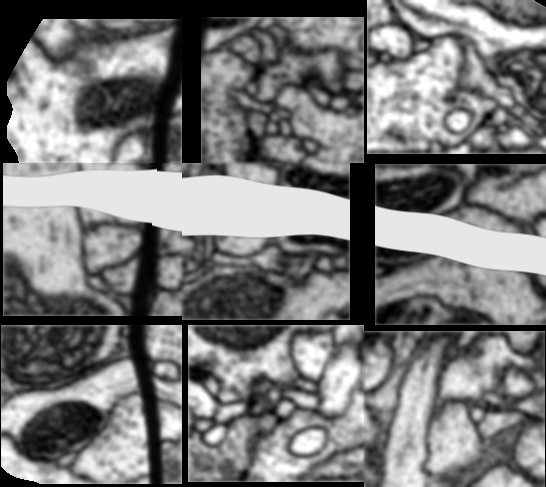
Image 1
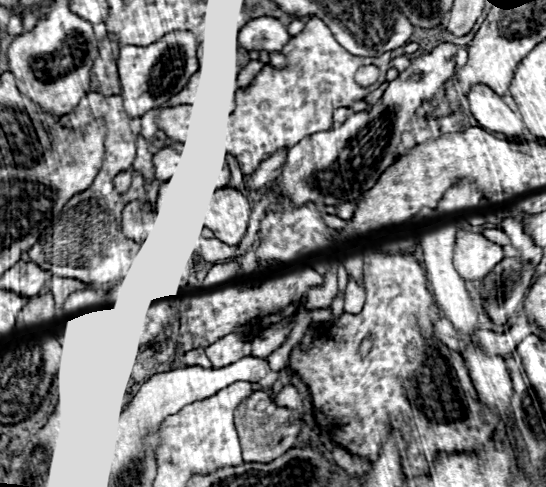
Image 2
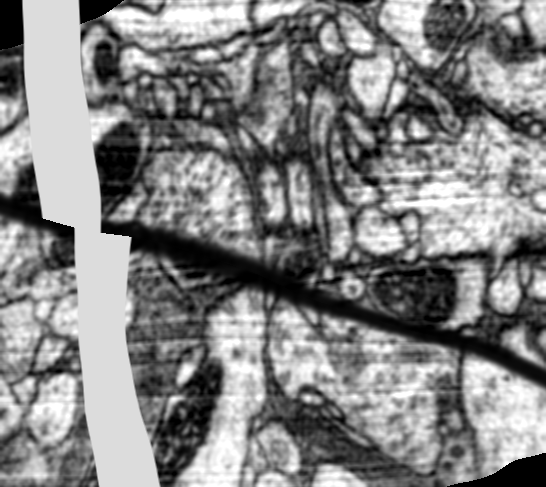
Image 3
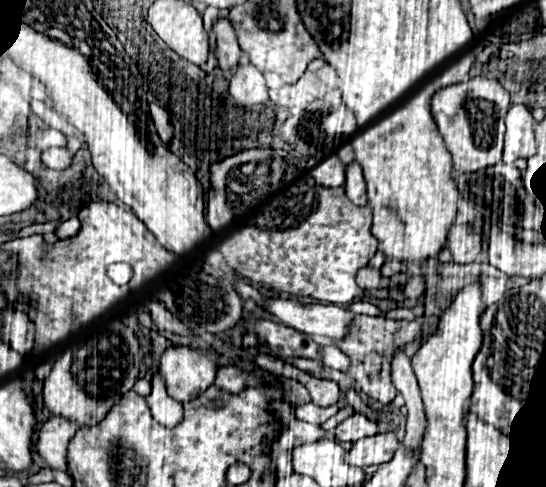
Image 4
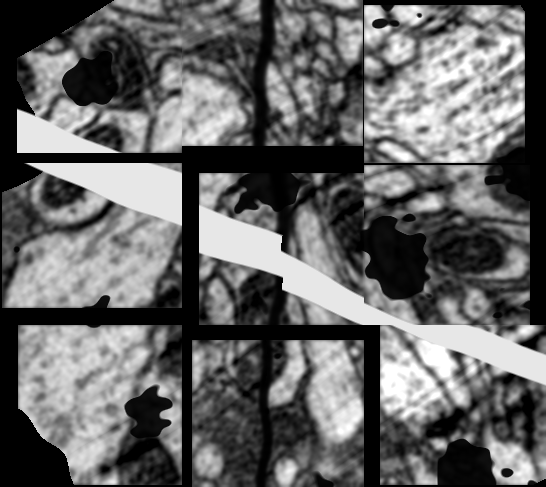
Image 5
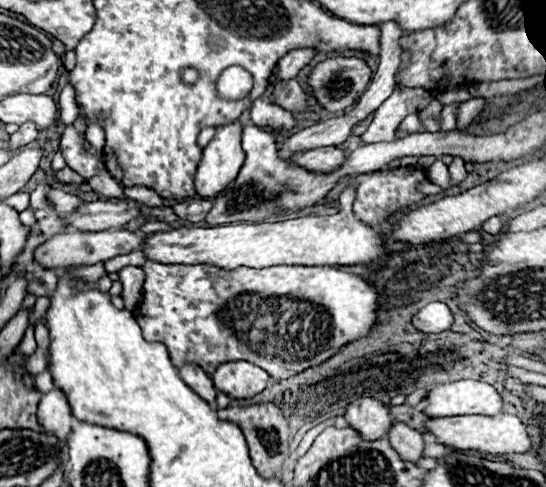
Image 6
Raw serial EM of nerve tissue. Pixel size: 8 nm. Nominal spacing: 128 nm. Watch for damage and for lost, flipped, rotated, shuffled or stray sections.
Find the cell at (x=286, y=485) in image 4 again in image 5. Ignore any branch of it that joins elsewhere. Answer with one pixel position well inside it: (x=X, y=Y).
(x=398, y=50)

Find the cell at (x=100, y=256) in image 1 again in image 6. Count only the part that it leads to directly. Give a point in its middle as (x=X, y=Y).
(x=351, y=479)

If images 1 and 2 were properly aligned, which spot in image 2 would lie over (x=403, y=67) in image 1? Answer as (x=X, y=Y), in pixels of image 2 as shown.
(x=295, y=58)

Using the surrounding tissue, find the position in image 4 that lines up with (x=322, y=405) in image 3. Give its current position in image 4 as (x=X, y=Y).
(x=68, y=231)

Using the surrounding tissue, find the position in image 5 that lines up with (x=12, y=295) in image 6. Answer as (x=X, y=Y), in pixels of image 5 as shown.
(x=237, y=13)

